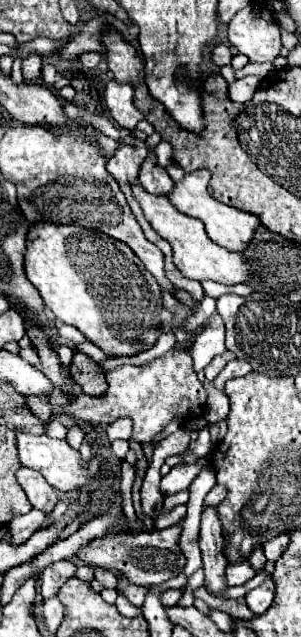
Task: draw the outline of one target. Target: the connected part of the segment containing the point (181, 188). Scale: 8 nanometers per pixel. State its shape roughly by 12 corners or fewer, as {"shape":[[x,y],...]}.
{"shape":[[210,172],[186,174],[168,198],[202,220],[208,236],[244,252],[258,216],[224,206],[206,190]]}

